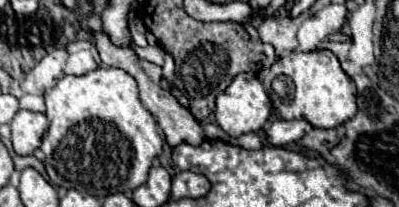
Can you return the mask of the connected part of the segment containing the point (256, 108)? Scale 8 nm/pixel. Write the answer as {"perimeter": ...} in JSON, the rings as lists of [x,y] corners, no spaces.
{"perimeter":[[[247,72],[237,74],[233,78],[231,86],[227,86],[227,90],[223,94],[219,94],[219,98],[215,102],[217,102],[217,108],[215,108],[217,124],[231,138],[239,138],[239,136],[249,134],[249,132],[259,132],[263,128],[263,124],[267,122],[271,108],[273,108],[263,84],[259,82],[259,78],[255,74],[247,74]]]}

